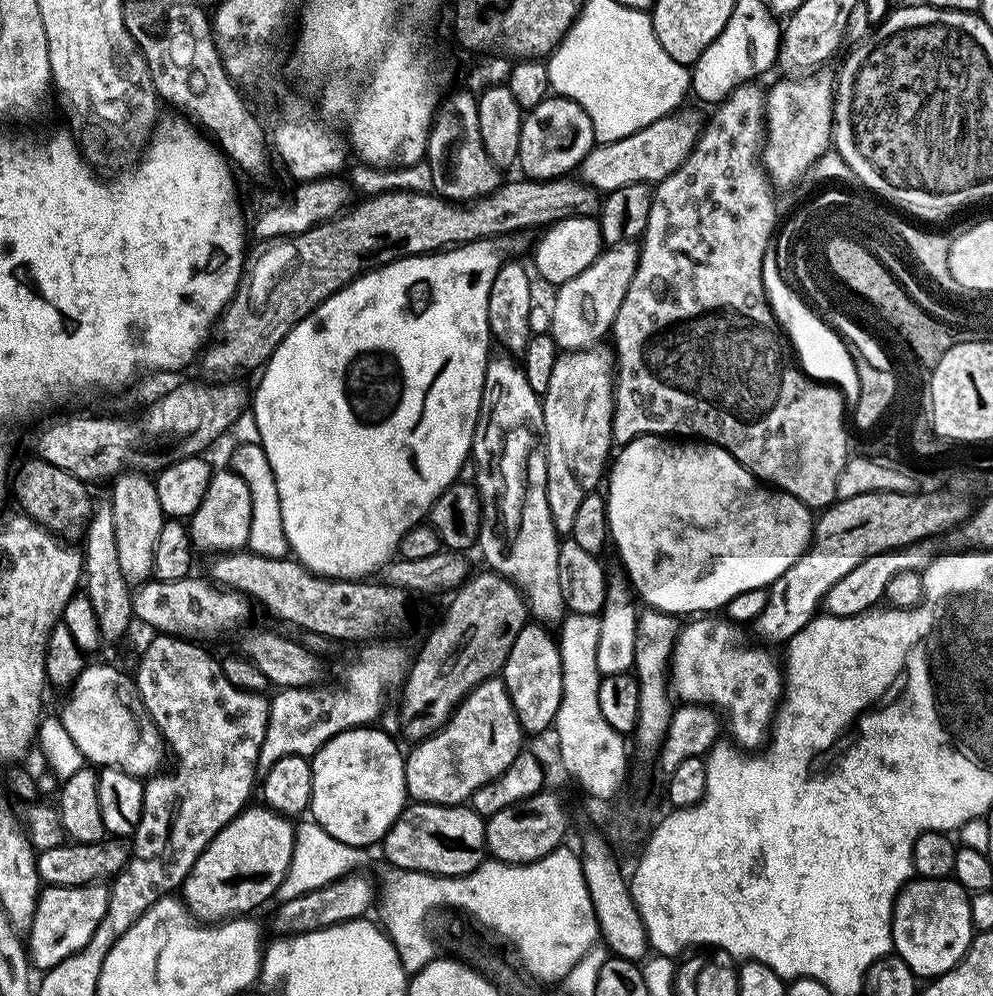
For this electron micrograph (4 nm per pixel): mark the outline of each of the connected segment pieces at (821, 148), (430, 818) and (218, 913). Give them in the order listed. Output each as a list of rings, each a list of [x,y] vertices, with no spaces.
[[[828,70],[780,78],[766,92],[762,163],[769,181],[777,189],[788,188],[804,171],[811,169],[832,144],[832,97],[834,76]]]
[[[412,802],[384,835],[382,849],[391,867],[406,872],[429,872],[432,876],[465,876],[489,855],[486,820],[464,804]]]
[[[249,806],[230,821],[216,837],[202,850],[198,862],[190,870],[182,885],[182,899],[188,911],[201,922],[223,922],[237,914],[252,914],[269,899],[275,897],[278,886],[282,886],[282,878],[286,878],[286,870],[290,866],[290,858],[294,854],[294,838],[296,829],[289,817],[281,816],[267,806]]]

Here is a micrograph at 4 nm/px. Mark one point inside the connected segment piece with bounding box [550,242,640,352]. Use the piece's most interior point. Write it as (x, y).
(585, 308)

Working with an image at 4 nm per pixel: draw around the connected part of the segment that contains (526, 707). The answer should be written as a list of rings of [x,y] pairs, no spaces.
[[[529,622],[522,630],[518,630],[518,638],[514,638],[514,646],[510,646],[510,658],[506,658],[502,673],[504,685],[518,714],[518,722],[528,734],[546,730],[548,732],[553,727],[559,703],[562,702],[562,655],[559,653],[557,637],[548,632],[551,631],[539,622]]]

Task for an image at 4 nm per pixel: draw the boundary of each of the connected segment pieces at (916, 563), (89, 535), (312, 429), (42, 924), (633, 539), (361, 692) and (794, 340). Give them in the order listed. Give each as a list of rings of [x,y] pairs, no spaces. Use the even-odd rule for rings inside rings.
[[[919,540],[917,544],[907,544],[905,548],[895,548],[866,558],[866,562],[850,570],[846,578],[830,588],[822,605],[823,611],[829,616],[860,616],[864,612],[873,611],[884,600],[886,586],[890,586],[894,577],[906,570],[923,573],[924,569],[931,566],[938,555],[934,545],[932,540]]]
[[[97,499],[92,506],[92,517],[88,519],[88,529],[82,537],[82,555],[84,558],[84,575],[82,577],[83,591],[88,591],[88,604],[96,615],[96,628],[104,640],[118,640],[128,628],[128,623],[133,623],[132,595],[128,580],[122,574],[122,568],[118,566],[118,542],[114,542],[114,510],[111,499]]]
[[[489,238],[487,240],[472,240],[469,244],[449,247],[447,250],[439,252],[426,252],[422,256],[404,256],[400,260],[395,260],[389,264],[382,264],[378,268],[371,269],[350,281],[345,288],[340,288],[330,298],[326,298],[312,311],[302,322],[298,322],[282,338],[272,356],[264,365],[259,373],[260,385],[257,386],[256,392],[250,396],[250,416],[256,419],[256,432],[258,442],[264,448],[266,458],[270,458],[270,470],[274,470],[274,482],[278,482],[278,502],[282,502],[282,530],[286,530],[286,538],[291,555],[299,560],[304,567],[309,568],[315,576],[326,576],[329,580],[358,580],[361,578],[371,577],[372,571],[383,569],[384,565],[389,563],[397,555],[402,538],[406,530],[410,530],[415,524],[421,523],[427,517],[432,503],[435,502],[443,492],[452,484],[457,483],[457,476],[462,467],[462,462],[469,458],[472,451],[472,439],[476,433],[476,423],[480,417],[480,403],[482,402],[482,390],[484,389],[484,379],[486,378],[486,366],[490,359],[488,344],[493,343],[492,332],[488,329],[488,299],[490,298],[490,286],[494,286],[494,274],[500,267],[506,263],[504,248],[499,239]]]
[[[93,882],[73,888],[48,886],[41,891],[26,940],[26,951],[35,967],[37,964],[40,970],[47,970],[58,966],[62,958],[70,958],[70,954],[82,950],[82,946],[94,938],[94,930],[98,930],[98,922],[102,922],[102,914],[106,914],[108,889],[107,883]]]
[[[639,436],[623,445],[615,453],[614,459],[610,464],[610,471],[606,476],[606,488],[608,484],[608,492],[606,491],[606,499],[608,502],[608,535],[610,537],[611,547],[616,547],[616,552],[620,555],[620,564],[624,567],[623,575],[626,577],[633,593],[649,608],[657,608],[659,612],[668,612],[671,616],[677,618],[692,618],[697,614],[712,614],[717,610],[715,608],[723,609],[730,602],[730,598],[734,598],[738,594],[742,594],[742,590],[754,590],[755,588],[768,588],[776,581],[782,574],[786,574],[786,570],[790,570],[790,566],[794,566],[794,562],[798,562],[798,558],[812,543],[812,530],[814,527],[814,512],[813,509],[807,508],[801,500],[796,496],[791,496],[788,492],[781,492],[771,486],[765,486],[761,481],[757,480],[756,476],[750,470],[746,470],[746,466],[742,466],[742,462],[738,462],[728,453],[726,449],[717,444],[709,444],[699,438],[669,438],[668,436]]]
[[[385,638],[377,639],[375,642],[368,642],[363,645],[364,648],[344,669],[340,672],[340,684],[324,684],[325,682],[317,683],[315,686],[307,686],[302,688],[282,688],[275,694],[276,697],[271,697],[268,706],[268,725],[266,726],[266,734],[262,738],[262,746],[260,747],[260,753],[258,754],[258,762],[256,763],[257,769],[266,770],[270,766],[274,766],[274,762],[278,762],[278,758],[286,758],[287,756],[306,756],[313,757],[316,751],[320,749],[323,744],[330,738],[334,738],[339,732],[345,732],[351,728],[362,728],[365,726],[372,726],[377,723],[376,719],[380,716],[380,711],[384,708],[384,695],[393,688],[393,690],[399,689],[403,685],[405,675],[410,667],[410,652],[403,648],[400,644],[395,644],[392,640],[384,640]]]
[[[772,254],[765,255],[762,266],[762,282],[768,305],[776,320],[784,330],[795,359],[813,380],[831,382],[844,394],[845,401],[854,406],[858,402],[858,370],[852,361],[853,353],[843,344],[841,333],[831,327],[823,315],[817,314],[809,301],[800,295],[791,283],[784,281],[782,273],[776,269]]]

